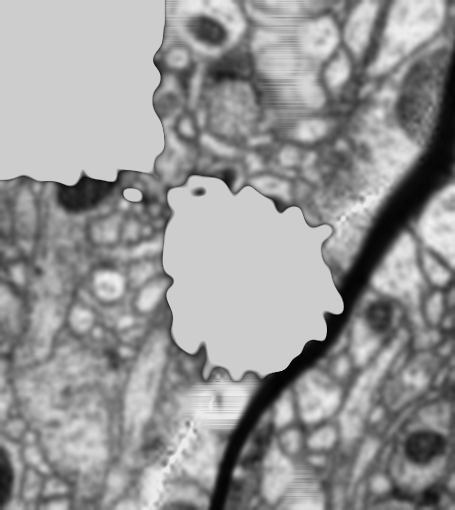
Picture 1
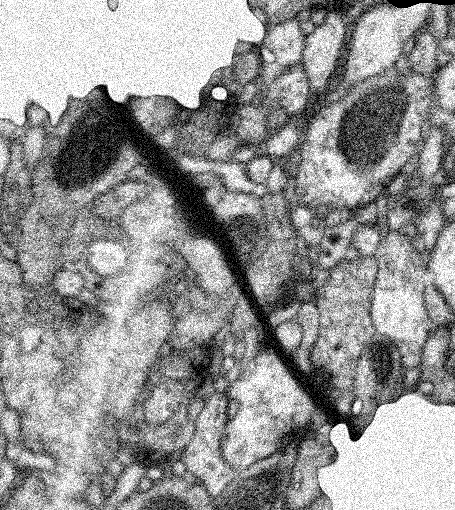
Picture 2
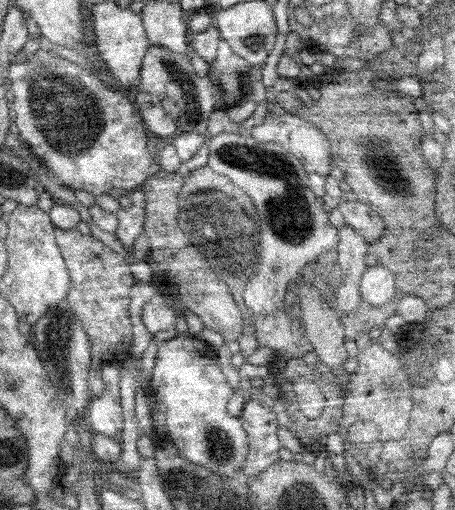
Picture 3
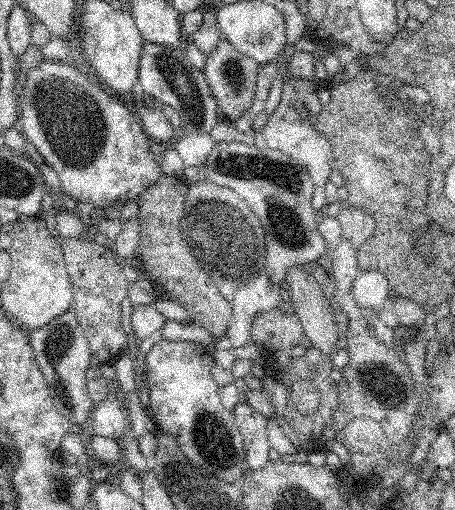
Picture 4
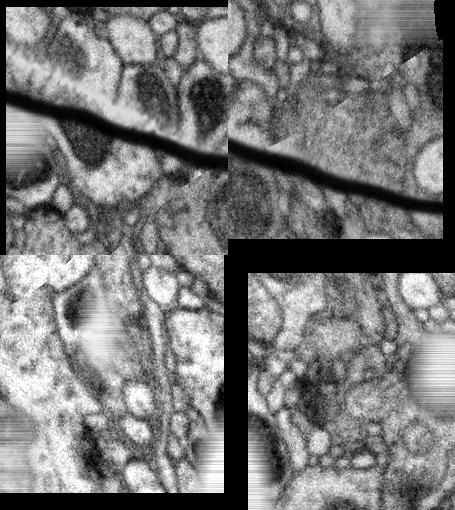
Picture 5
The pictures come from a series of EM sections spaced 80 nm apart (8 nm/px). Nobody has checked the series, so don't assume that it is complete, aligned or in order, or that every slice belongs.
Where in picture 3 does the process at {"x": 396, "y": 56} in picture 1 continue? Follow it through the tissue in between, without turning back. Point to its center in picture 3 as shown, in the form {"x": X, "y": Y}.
{"x": 51, "y": 4}

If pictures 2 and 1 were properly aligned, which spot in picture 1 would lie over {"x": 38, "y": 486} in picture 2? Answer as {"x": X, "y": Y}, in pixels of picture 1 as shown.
{"x": 65, "y": 501}

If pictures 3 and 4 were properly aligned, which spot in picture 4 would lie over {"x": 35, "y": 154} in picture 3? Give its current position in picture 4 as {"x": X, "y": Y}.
{"x": 42, "y": 160}

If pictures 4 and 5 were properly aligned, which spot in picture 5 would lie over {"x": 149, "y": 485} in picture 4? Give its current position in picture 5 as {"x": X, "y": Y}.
{"x": 181, "y": 465}

